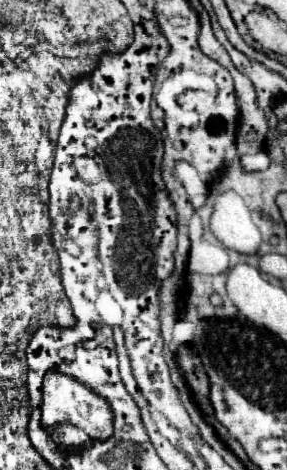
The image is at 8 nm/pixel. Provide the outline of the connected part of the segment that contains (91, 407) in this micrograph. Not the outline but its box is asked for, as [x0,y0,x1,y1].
[43,371,113,439]

